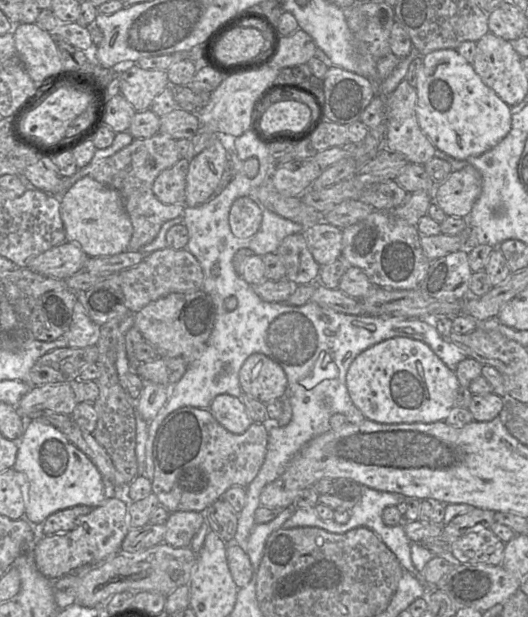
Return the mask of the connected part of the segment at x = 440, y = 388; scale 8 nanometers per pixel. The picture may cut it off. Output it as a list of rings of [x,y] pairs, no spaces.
[[[393,337],[360,353],[351,363],[346,386],[352,403],[366,419],[382,424],[444,421],[454,407],[459,382],[425,343]]]

